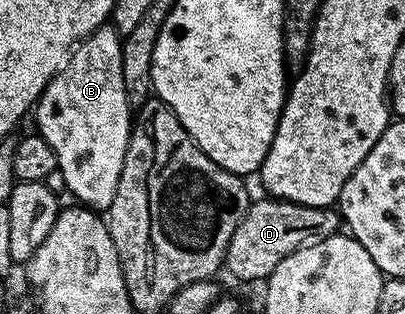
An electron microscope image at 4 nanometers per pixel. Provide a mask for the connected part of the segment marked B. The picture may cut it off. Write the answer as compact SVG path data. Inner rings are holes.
M104 24L84 38L63 63L63 69L43 89L43 95L33 107L37 133L53 148L59 170L65 176L67 194L76 203L96 212L110 211L113 196L117 196L117 180L121 180L121 168L125 164L125 152L131 139L133 108L125 96L125 79L121 73L121 36L115 27Z

